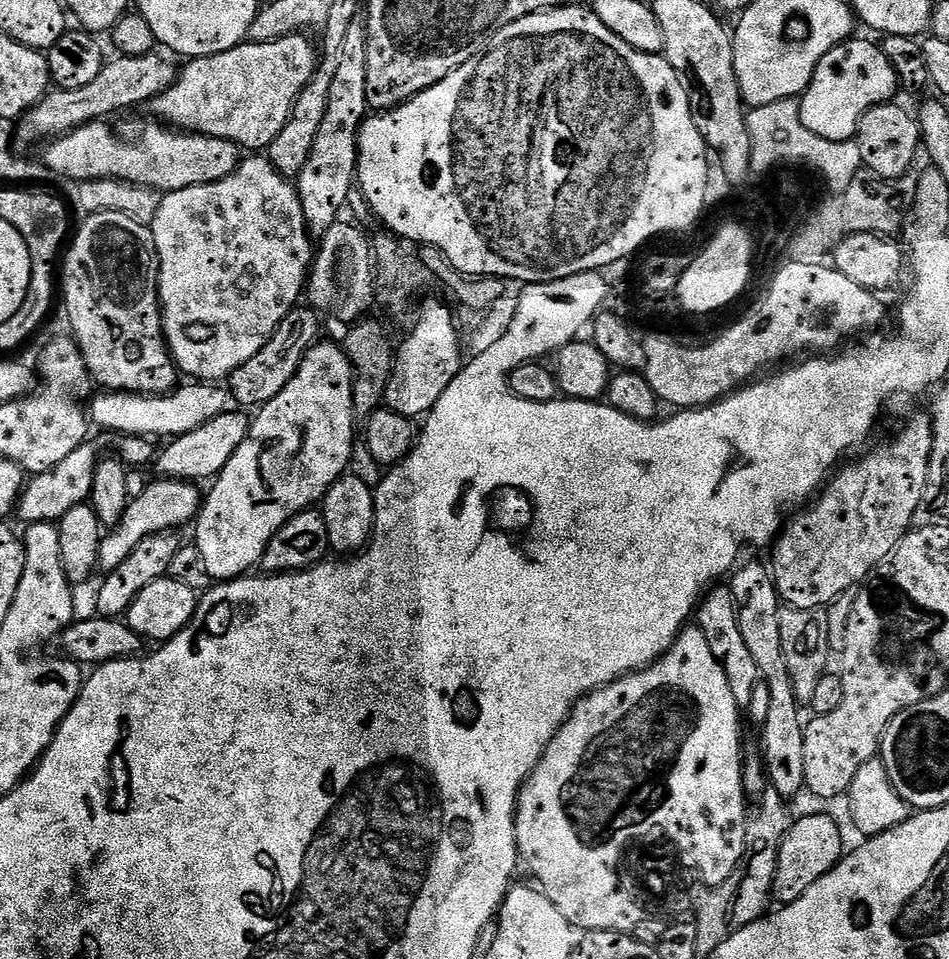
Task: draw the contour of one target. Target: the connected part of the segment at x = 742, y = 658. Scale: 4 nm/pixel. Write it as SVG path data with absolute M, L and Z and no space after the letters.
M713 587L701 599L694 613L694 620L702 630L702 634L706 634L710 654L718 658L718 666L722 666L726 674L726 682L730 686L730 694L734 694L734 702L740 709L747 710L756 685L761 683L760 671L758 666L754 666L754 657L751 656L746 641L742 638L742 630L738 626L738 609L736 603L732 601L731 587Z

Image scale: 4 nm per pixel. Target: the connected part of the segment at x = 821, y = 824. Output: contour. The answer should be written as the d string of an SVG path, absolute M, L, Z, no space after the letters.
M816 812L813 816L793 819L784 841L780 844L776 869L772 879L771 899L777 905L783 906L802 898L818 878L822 878L834 866L840 863L846 855L844 836L840 833L840 824L832 816L823 816Z

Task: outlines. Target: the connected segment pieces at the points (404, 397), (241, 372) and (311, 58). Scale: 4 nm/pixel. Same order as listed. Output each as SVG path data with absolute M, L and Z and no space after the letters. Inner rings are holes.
M432 300L425 306L420 321L412 328L412 333L401 344L399 341L398 347L395 349L392 373L386 386L384 404L390 411L397 412L400 416L409 418L427 417L428 413L432 411L432 407L438 402L438 398L442 398L442 394L446 394L446 386L450 386L450 382L454 382L454 378L460 373L461 367L460 332L456 329L456 320L452 317L451 310L442 301Z
M297 306L290 314L286 314L280 329L272 335L270 342L266 342L266 346L262 346L262 350L258 350L258 354L254 354L250 362L242 362L242 366L238 366L238 370L234 370L231 376L227 377L226 388L235 403L237 400L238 403L245 404L245 406L240 405L245 409L256 410L266 402L278 398L278 394L286 390L302 358L321 339L319 318L310 309L304 307Z
M304 34L284 36L271 44L245 42L213 56L197 56L189 59L185 68L179 69L175 84L150 102L150 109L157 121L185 132L198 132L202 136L222 138L240 145L244 150L267 150L278 138L282 126L294 110L298 94L310 82L318 67L318 48Z

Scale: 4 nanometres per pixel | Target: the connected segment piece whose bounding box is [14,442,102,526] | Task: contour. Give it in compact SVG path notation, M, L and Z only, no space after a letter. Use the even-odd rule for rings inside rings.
M85 442L74 450L62 462L58 462L50 470L37 472L23 486L19 500L16 503L14 516L21 520L21 525L50 524L58 522L74 506L85 503L91 497L92 483L94 482L94 470L102 453L93 442Z

